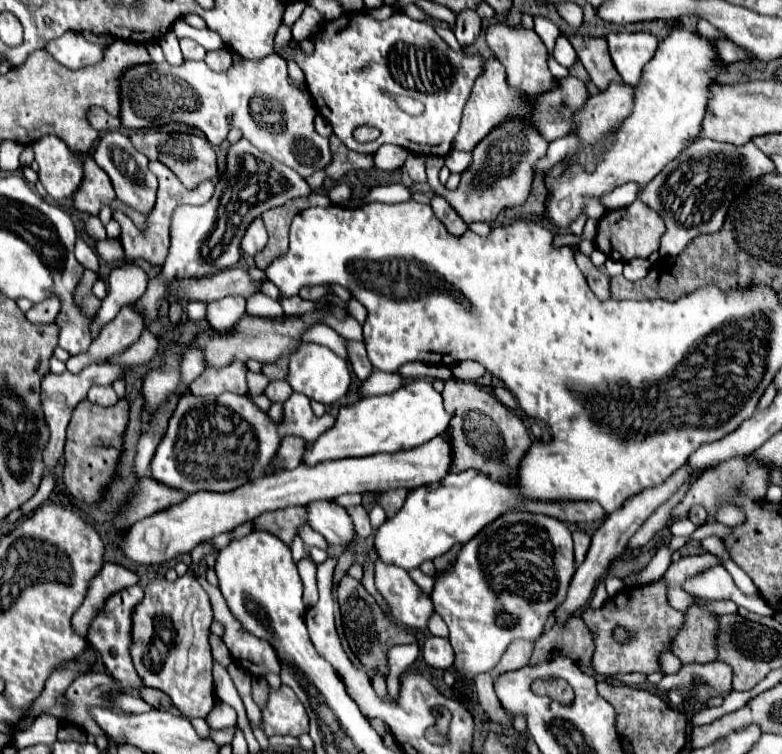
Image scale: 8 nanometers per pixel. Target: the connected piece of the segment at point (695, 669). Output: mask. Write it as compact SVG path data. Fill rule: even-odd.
M713 661L705 665L683 665L681 671L673 675L665 675L659 683L655 683L657 693L665 693L669 687L679 683L703 683L709 687L715 687L721 693L731 693L731 677L733 669L723 661Z

